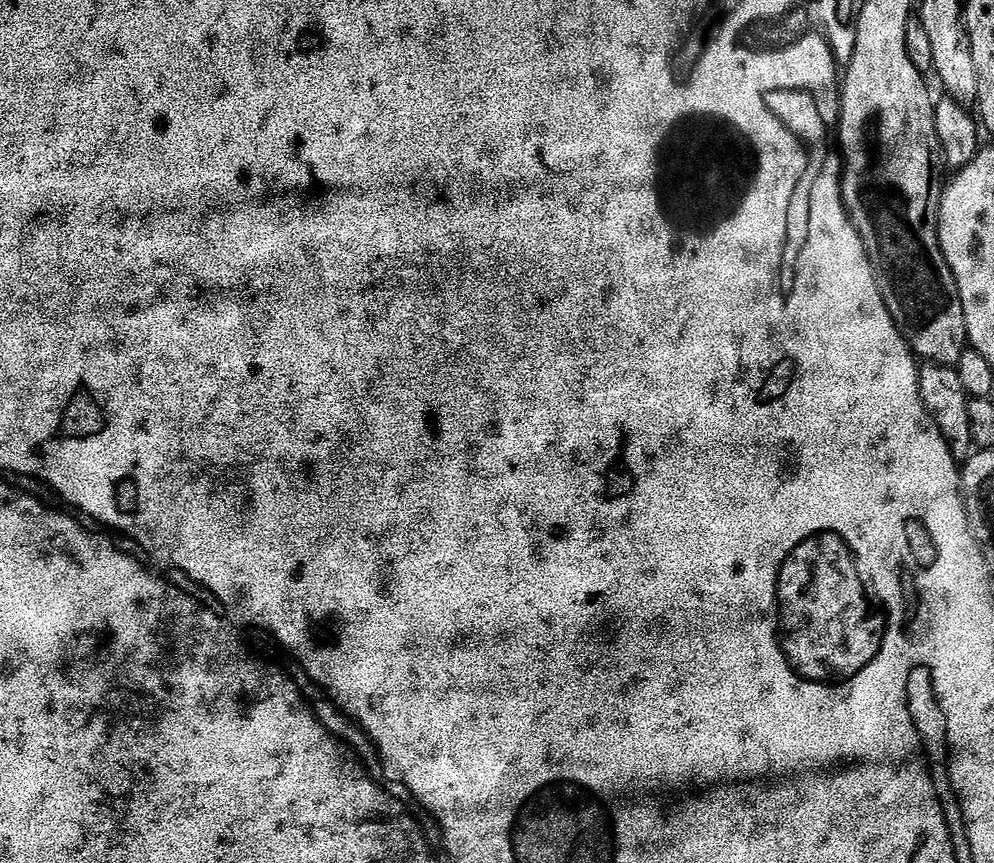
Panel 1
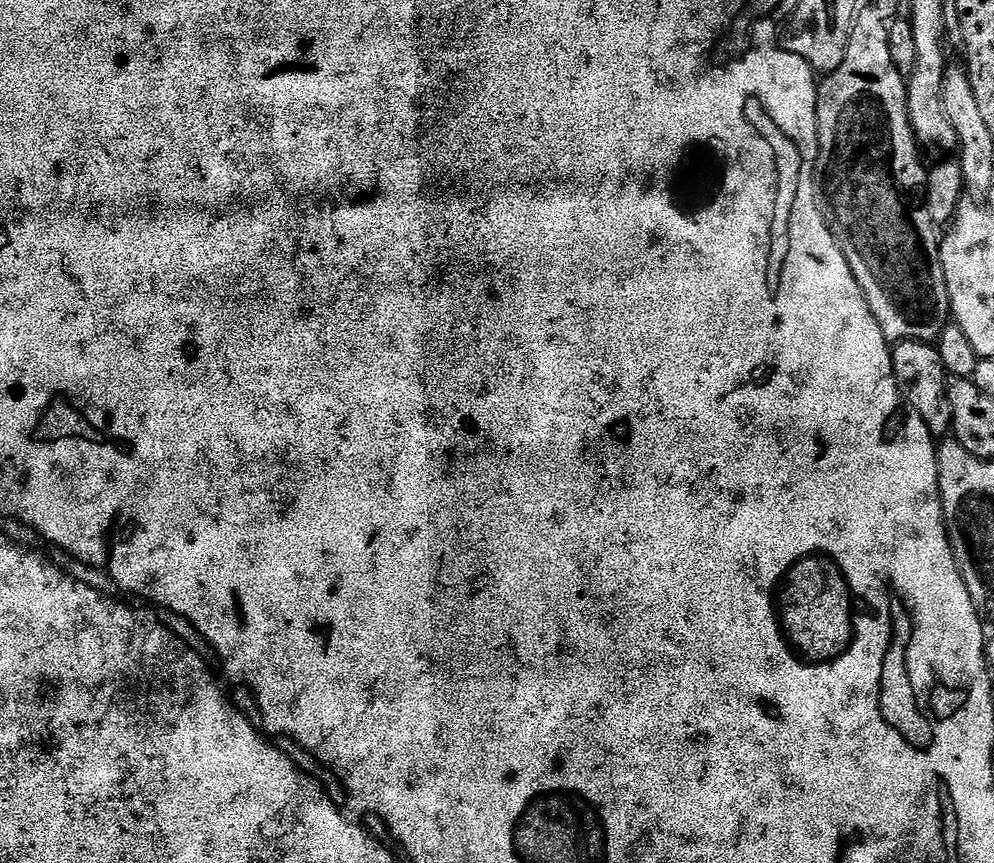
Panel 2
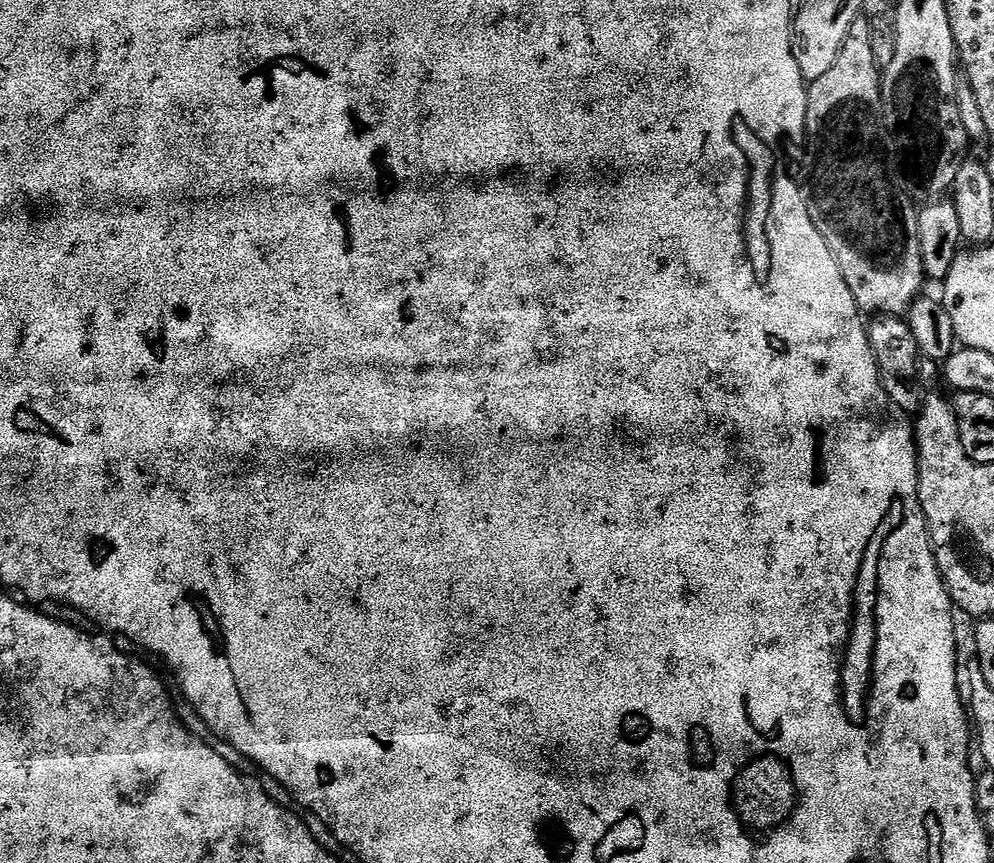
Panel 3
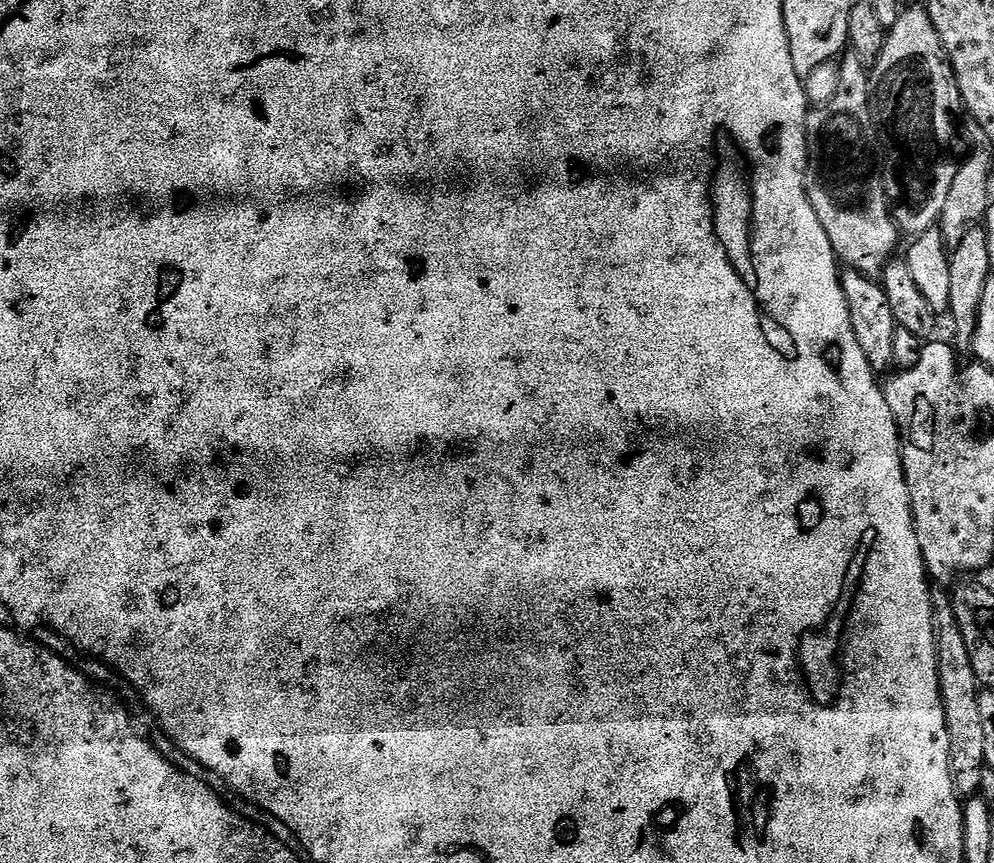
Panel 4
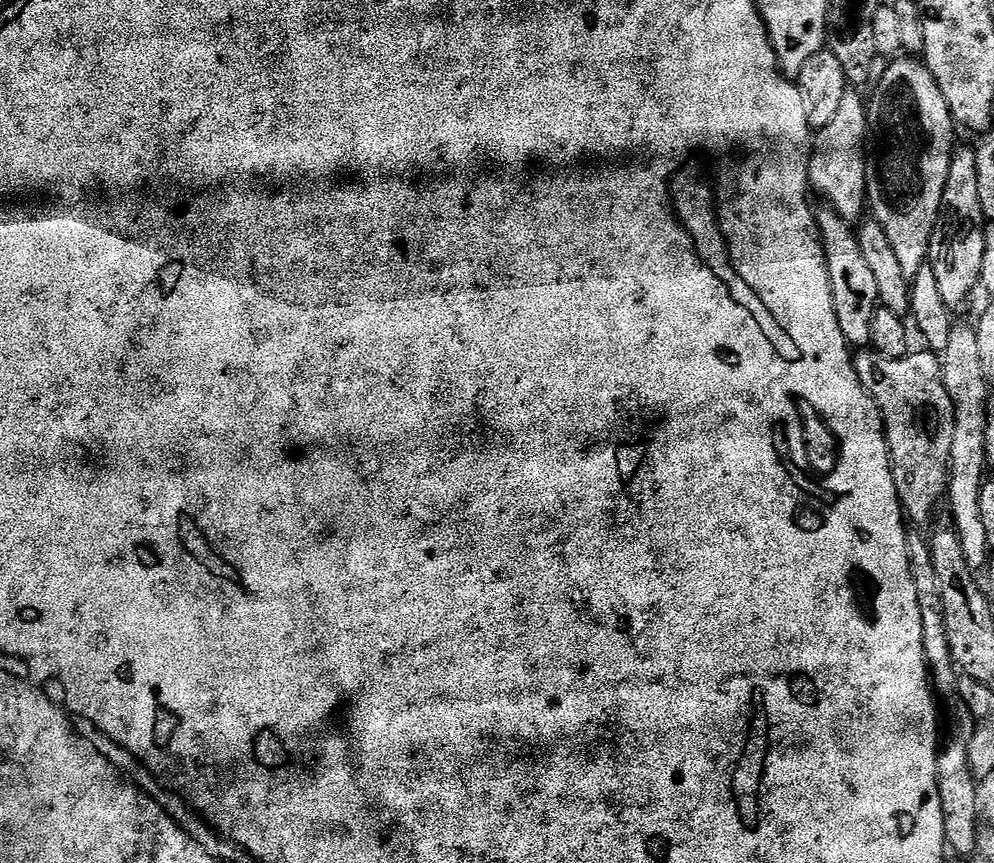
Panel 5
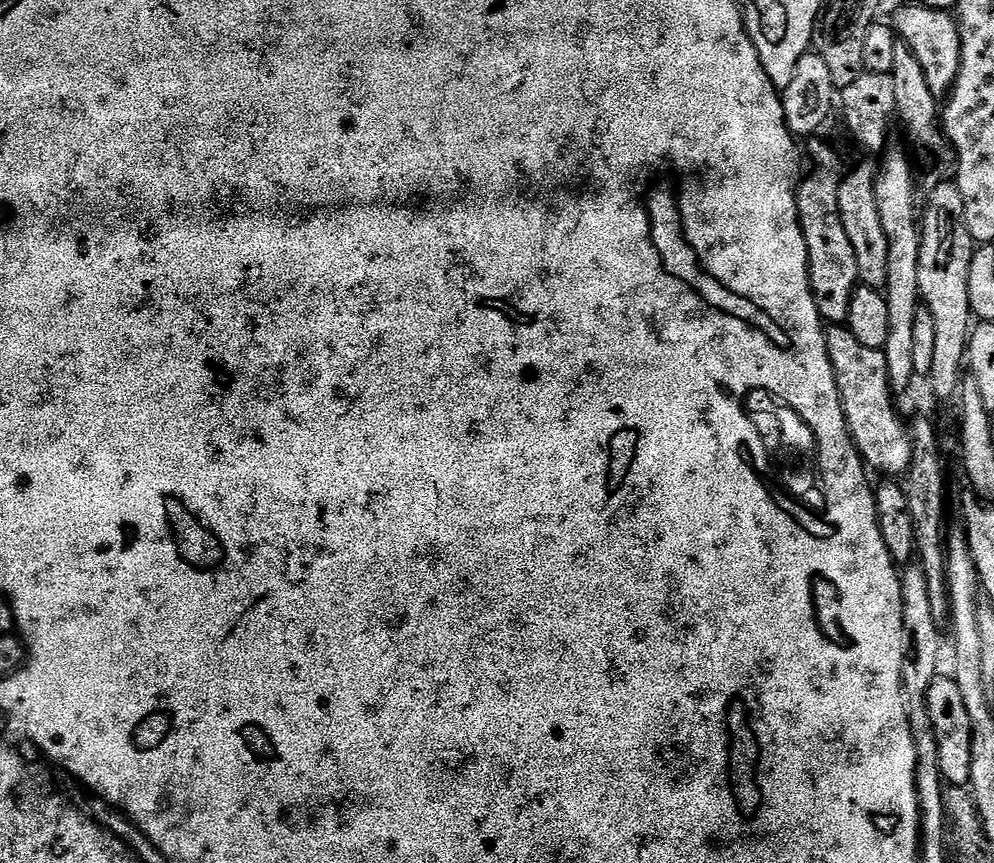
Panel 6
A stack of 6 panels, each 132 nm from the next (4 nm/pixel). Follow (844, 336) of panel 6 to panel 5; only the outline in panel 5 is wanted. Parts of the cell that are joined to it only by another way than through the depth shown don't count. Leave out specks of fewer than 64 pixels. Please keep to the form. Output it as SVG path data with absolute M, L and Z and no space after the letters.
M872 350L855 353L854 365L862 386L868 389L884 419L884 436L888 440L890 466L901 509L909 521L924 524L932 516L936 503L946 496L946 460L940 457L936 441L936 408L932 399L938 396L940 362L937 353L914 351L899 360L888 360Z

